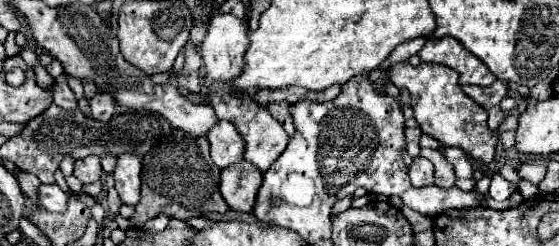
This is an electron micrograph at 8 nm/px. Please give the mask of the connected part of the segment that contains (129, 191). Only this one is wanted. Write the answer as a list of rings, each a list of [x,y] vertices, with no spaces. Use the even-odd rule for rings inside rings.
[[[121,154],[117,156],[117,166],[113,170],[115,188],[123,200],[123,204],[135,206],[139,202],[141,188],[141,156],[137,154]]]

